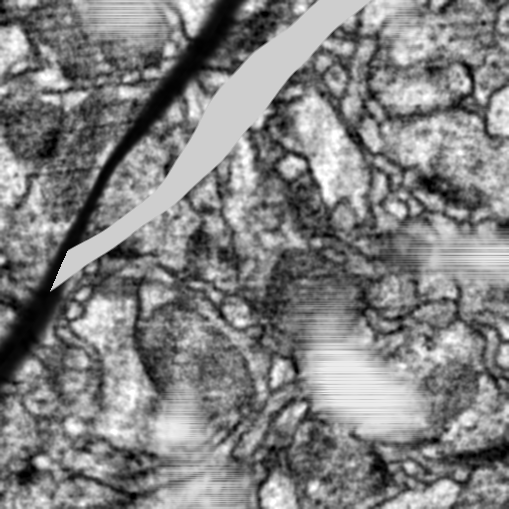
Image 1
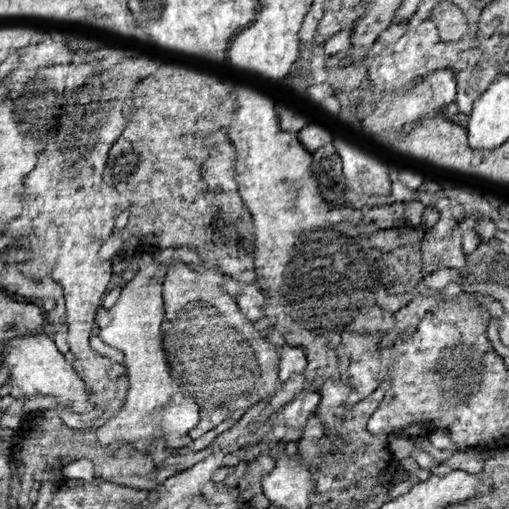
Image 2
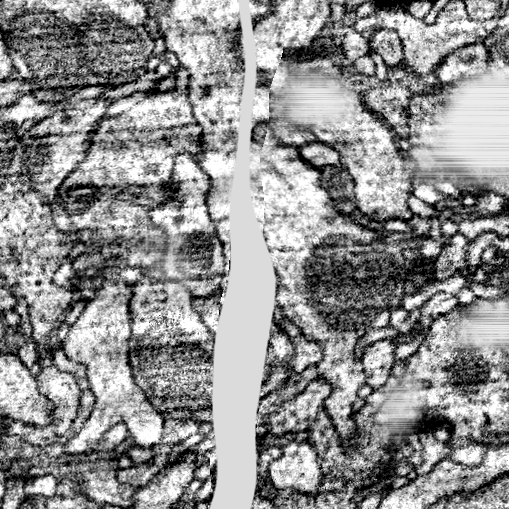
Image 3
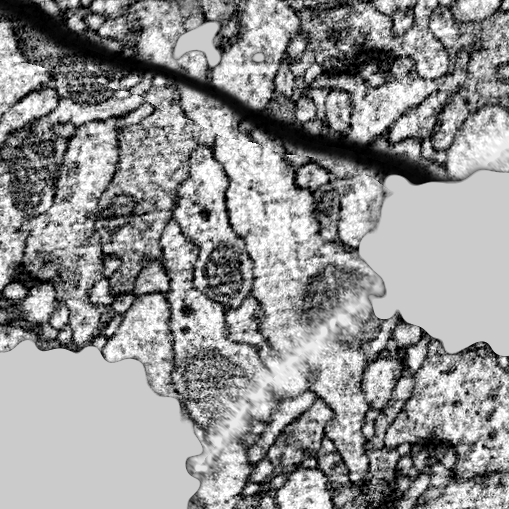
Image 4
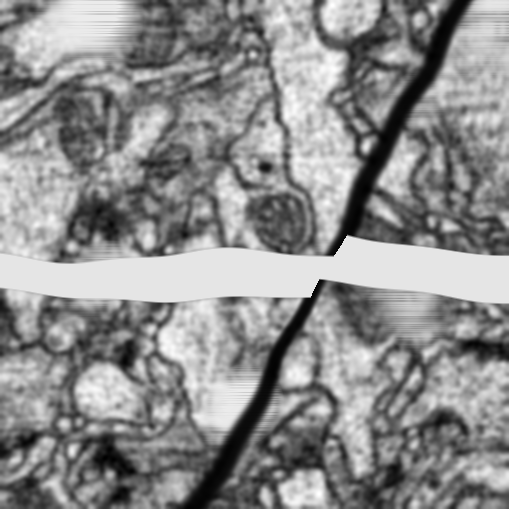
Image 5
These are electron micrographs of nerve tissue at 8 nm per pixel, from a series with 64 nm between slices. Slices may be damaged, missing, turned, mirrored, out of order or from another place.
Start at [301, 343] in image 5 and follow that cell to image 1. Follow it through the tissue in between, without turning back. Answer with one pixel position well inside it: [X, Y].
[285, 372]

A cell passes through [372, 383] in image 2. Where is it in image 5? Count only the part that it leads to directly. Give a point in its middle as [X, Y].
[399, 360]

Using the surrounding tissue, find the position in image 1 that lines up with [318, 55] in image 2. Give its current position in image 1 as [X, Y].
[300, 2]

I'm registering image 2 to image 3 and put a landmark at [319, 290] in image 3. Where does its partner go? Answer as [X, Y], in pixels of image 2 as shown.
[301, 290]

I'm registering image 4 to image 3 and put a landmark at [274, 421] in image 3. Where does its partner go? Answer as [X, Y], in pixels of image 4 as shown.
[278, 448]

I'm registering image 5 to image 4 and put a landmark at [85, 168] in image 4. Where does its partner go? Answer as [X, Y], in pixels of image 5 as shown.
[140, 121]

